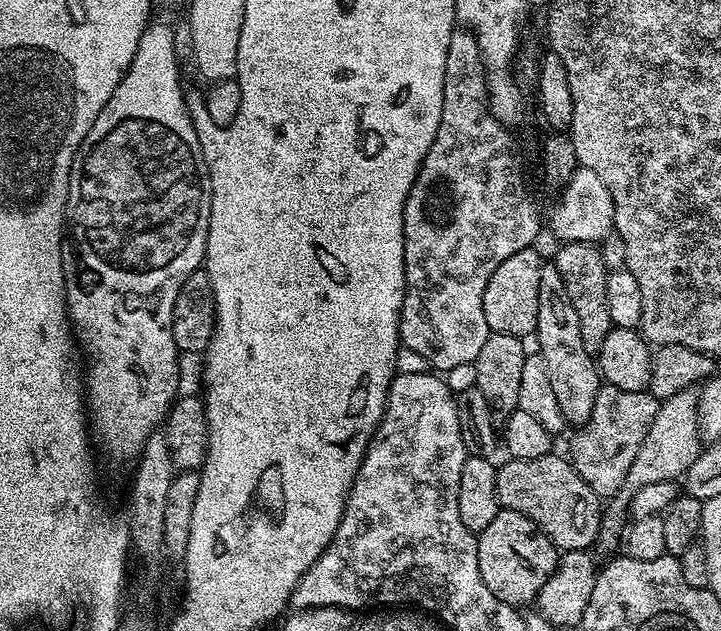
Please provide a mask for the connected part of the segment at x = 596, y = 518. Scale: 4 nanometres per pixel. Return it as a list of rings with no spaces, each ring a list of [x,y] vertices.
[[[553,454],[551,456],[543,456],[542,458],[526,458],[525,460],[513,460],[511,458],[505,459],[505,464],[502,463],[496,469],[495,476],[495,492],[496,499],[499,500],[501,509],[513,508],[518,514],[524,514],[530,522],[534,522],[548,535],[552,545],[556,547],[561,553],[573,552],[574,550],[588,550],[597,543],[600,535],[600,522],[602,519],[602,500],[594,494],[594,490],[590,490],[590,486],[586,486],[586,482],[582,482],[582,478],[572,468],[571,463],[567,459],[564,460],[559,454]]]

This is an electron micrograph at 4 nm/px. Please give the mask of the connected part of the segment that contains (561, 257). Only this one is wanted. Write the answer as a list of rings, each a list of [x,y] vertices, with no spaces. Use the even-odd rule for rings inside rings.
[[[564,242],[559,247],[554,263],[558,274],[562,276],[562,286],[566,286],[570,306],[578,310],[578,327],[582,333],[582,346],[587,352],[599,353],[602,342],[606,342],[606,334],[610,334],[613,329],[610,310],[606,310],[606,278],[610,270],[602,262],[600,249],[596,244]]]

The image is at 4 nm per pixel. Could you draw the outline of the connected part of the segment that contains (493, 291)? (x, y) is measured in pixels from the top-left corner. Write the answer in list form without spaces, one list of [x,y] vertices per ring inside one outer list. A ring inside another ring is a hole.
[[[535,247],[518,250],[518,254],[510,254],[494,274],[490,274],[490,282],[486,282],[486,294],[482,298],[482,310],[486,314],[489,333],[510,334],[528,338],[536,331],[538,322],[538,282],[542,259]]]

